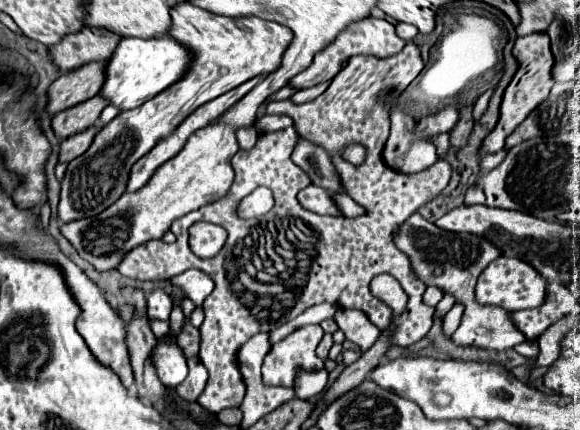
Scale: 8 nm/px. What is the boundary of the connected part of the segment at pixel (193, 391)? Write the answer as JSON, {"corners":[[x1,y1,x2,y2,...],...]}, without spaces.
{"corners":[[198,357,189,359,187,364,189,368,188,378,184,380,184,384,180,384,180,388,176,388,176,392,184,400,196,400,203,392,209,376,205,373,205,367]]}

